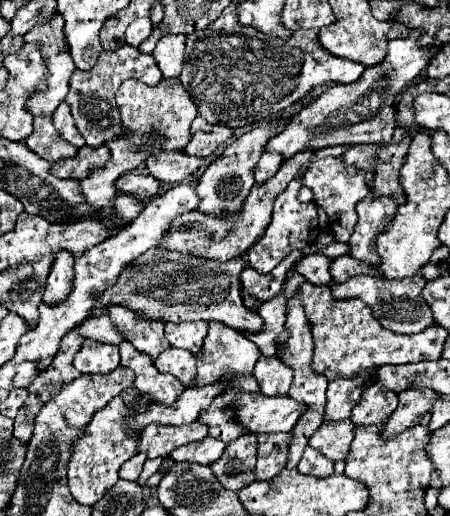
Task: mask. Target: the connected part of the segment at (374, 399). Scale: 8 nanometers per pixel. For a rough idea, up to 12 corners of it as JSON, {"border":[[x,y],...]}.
{"border":[[381,384],[361,394],[351,420],[381,424],[395,412],[397,394]]}

